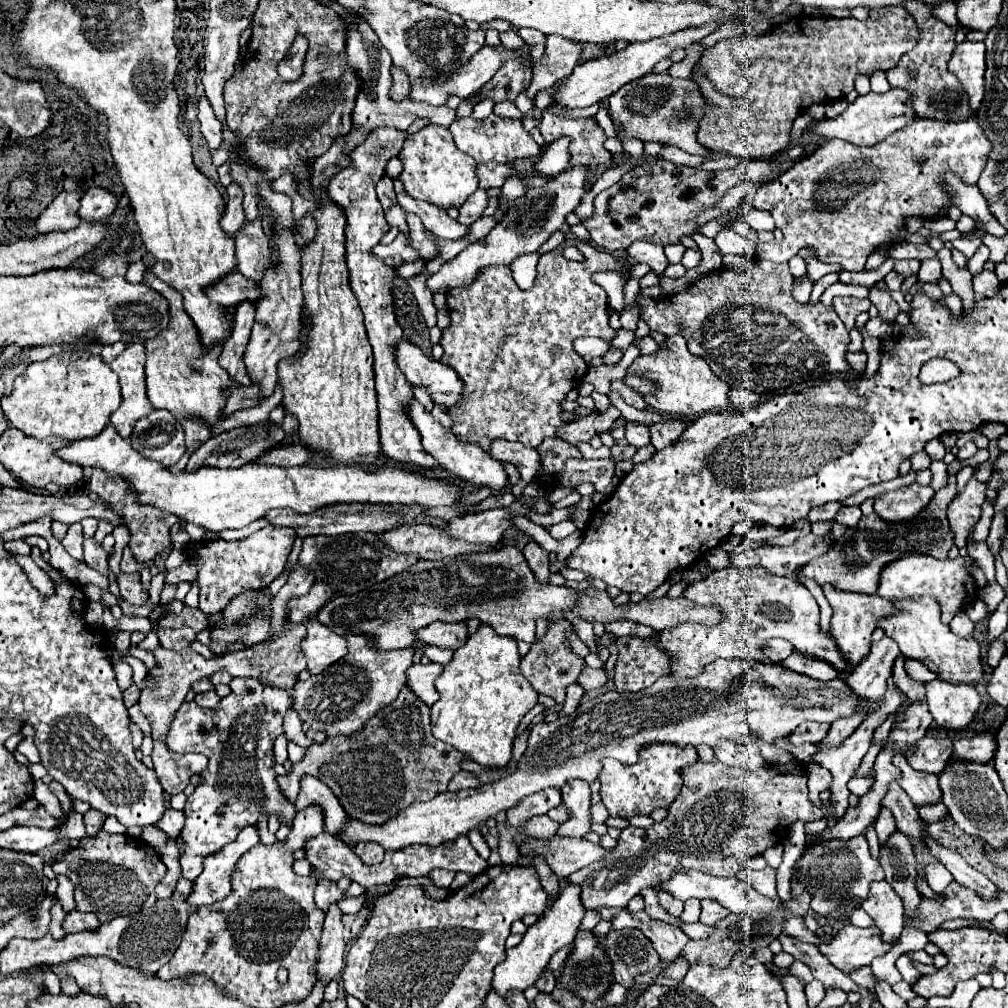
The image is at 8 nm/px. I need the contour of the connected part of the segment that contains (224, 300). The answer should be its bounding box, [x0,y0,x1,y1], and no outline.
[204,273,262,309]

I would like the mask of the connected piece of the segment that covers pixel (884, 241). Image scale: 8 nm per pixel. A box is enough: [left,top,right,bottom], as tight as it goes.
[754,119,992,271]

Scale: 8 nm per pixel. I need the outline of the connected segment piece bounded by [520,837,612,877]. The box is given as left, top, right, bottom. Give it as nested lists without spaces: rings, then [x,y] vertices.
[[[534,839],[520,847],[522,855],[544,855],[550,869],[558,877],[568,877],[574,871],[580,871],[596,861],[602,861],[612,849],[604,849],[600,845],[594,845],[586,839]]]

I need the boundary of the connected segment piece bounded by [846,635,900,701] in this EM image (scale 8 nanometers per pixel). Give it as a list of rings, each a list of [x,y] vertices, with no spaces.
[[[884,635],[880,641],[872,643],[870,655],[850,671],[848,685],[856,689],[864,699],[876,701],[886,693],[886,683],[892,673],[892,661],[900,653],[894,639]]]

